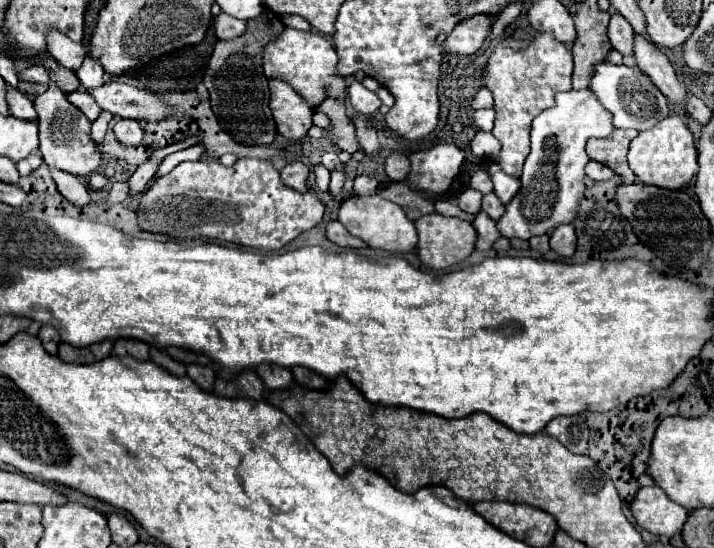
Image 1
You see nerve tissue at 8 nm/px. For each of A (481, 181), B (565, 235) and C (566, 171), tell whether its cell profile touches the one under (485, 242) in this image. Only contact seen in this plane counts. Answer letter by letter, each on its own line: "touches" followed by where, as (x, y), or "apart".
A: apart
B: apart
C: touches (498, 228)

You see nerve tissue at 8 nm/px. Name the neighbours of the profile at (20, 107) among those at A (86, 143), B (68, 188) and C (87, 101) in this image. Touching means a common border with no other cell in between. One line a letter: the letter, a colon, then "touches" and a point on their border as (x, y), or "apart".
A: touches (35, 109)
B: apart
C: apart

